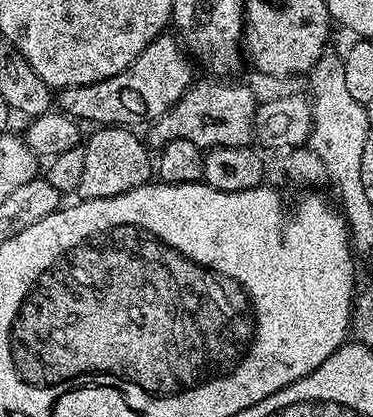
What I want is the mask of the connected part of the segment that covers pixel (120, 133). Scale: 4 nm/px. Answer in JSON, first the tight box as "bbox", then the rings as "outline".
{"bbox":[75,126,155,199],"outline":[[[102,126],[94,131],[83,142],[83,172],[79,179],[79,188],[75,191],[78,199],[110,198],[149,185],[155,174],[155,162],[151,154],[149,158],[150,147],[143,138],[141,143],[137,132],[124,126]]]}

